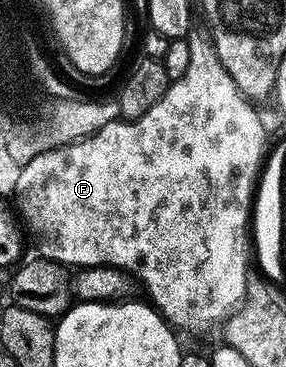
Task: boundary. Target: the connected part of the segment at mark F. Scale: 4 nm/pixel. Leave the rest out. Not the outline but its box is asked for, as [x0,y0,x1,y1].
[16,37,267,333]

